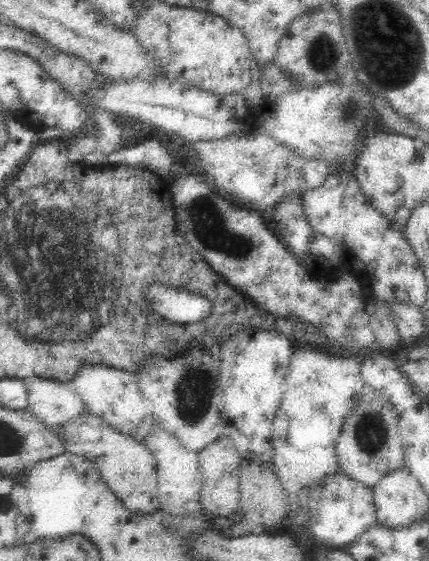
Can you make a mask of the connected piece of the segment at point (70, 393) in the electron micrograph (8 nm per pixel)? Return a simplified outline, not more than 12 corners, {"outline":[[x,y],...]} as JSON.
{"outline":[[25,380],[30,412],[47,429],[86,411],[69,383]]}

